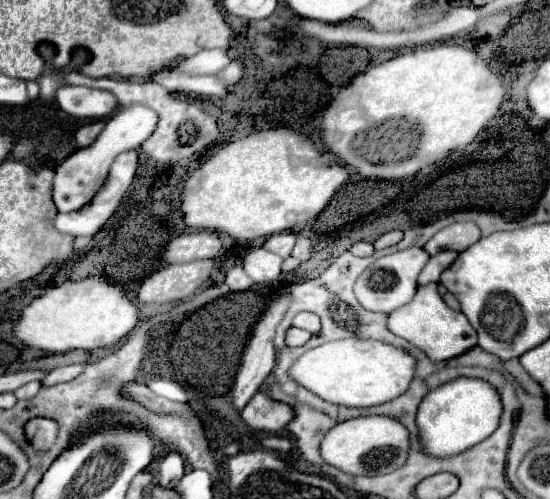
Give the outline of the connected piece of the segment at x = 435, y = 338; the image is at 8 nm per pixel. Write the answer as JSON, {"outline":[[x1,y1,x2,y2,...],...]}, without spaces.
{"outline":[[437,284,419,286,415,298,409,304,405,304,389,314,387,326,393,334,397,334,397,336,409,340,411,344,415,344,417,348,421,348,435,362,459,356,477,344,477,332,473,330,469,320,465,318,463,312,451,310,443,302,443,298,437,290]]}

